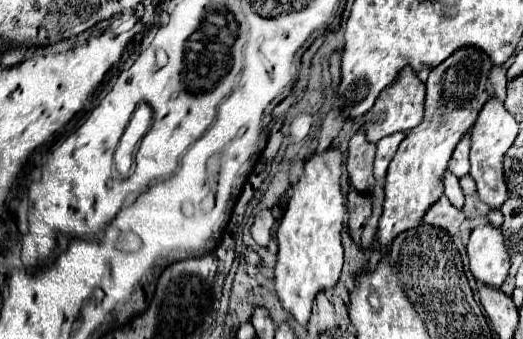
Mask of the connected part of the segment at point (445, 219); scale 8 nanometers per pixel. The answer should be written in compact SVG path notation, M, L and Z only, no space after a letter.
M442 196L438 202L434 202L434 204L426 210L422 222L424 222L424 224L430 224L430 226L444 228L444 230L448 230L450 234L454 234L454 232L460 228L460 224L462 224L464 218L466 218L464 212L458 210L458 208L454 208L454 206L446 200L446 196Z

